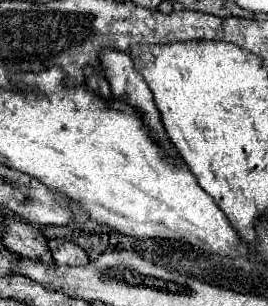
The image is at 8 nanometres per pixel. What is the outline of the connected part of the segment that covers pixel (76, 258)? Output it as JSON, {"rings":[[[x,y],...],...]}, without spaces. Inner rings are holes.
{"rings":[[[53,238],[49,240],[49,248],[53,252],[53,260],[55,264],[59,266],[83,266],[85,262],[89,262],[87,258],[87,252],[77,246],[75,242],[69,242],[69,240],[63,240],[63,238]]]}

